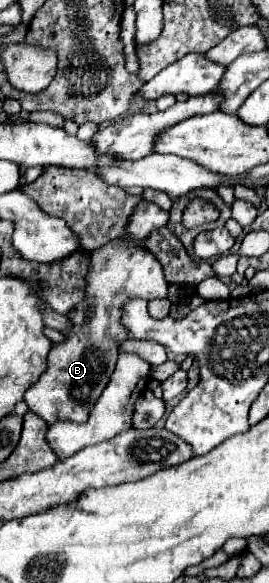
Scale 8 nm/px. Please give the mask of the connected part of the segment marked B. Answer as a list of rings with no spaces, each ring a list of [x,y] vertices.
[[[109,242],[89,252],[85,300],[77,304],[73,314],[69,314],[71,326],[63,330],[65,340],[51,346],[47,370],[41,374],[37,384],[25,392],[29,410],[39,414],[47,424],[55,424],[57,420],[85,422],[89,406],[97,402],[115,370],[119,344],[129,336],[129,330],[121,324],[121,304],[133,298],[155,300],[163,296],[167,296],[163,268],[157,258],[147,254],[143,248],[137,248],[131,242]]]

